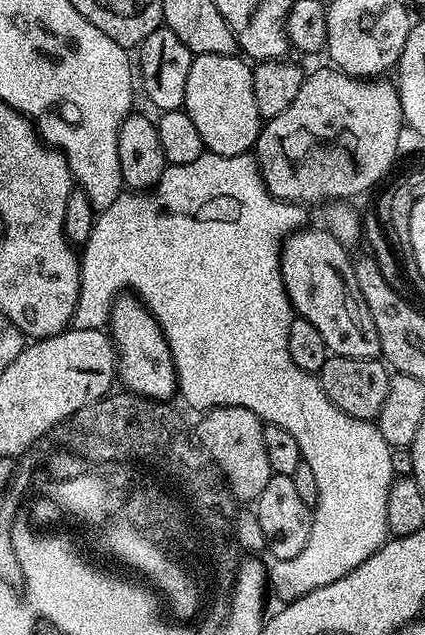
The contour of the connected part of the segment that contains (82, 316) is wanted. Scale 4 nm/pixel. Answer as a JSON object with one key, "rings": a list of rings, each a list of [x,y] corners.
{"rings":[[[206,151],[199,155],[199,159],[194,159],[191,163],[166,164],[163,175],[152,189],[123,191],[117,196],[115,203],[111,203],[111,207],[97,213],[97,222],[91,227],[91,239],[87,239],[87,243],[79,253],[81,258],[79,299],[71,322],[72,328],[75,329],[101,329],[108,320],[109,309],[114,301],[128,291],[148,309],[159,323],[169,344],[173,365],[177,368],[179,397],[182,397],[191,408],[208,411],[219,407],[247,407],[247,411],[255,411],[255,415],[261,422],[283,427],[283,431],[290,433],[295,438],[295,443],[299,443],[301,459],[307,463],[307,467],[311,467],[311,472],[315,474],[319,487],[319,499],[313,509],[311,535],[307,535],[307,547],[303,547],[303,551],[295,555],[295,559],[276,559],[267,569],[267,581],[272,592],[274,589],[282,597],[280,600],[285,603],[294,601],[296,597],[302,597],[305,593],[310,593],[313,589],[323,587],[327,583],[335,583],[335,579],[343,579],[343,575],[355,571],[359,563],[363,563],[379,546],[385,544],[390,536],[387,527],[387,491],[395,476],[391,467],[391,447],[387,439],[383,439],[383,435],[377,430],[376,424],[363,419],[355,419],[339,411],[339,407],[335,407],[335,403],[327,399],[320,380],[314,374],[303,371],[303,367],[295,367],[295,363],[291,363],[291,351],[287,351],[287,331],[291,331],[291,323],[295,314],[281,274],[281,251],[285,238],[290,237],[292,233],[297,232],[306,224],[305,213],[306,210],[297,202],[284,201],[271,195],[271,191],[267,191],[257,166],[257,158],[252,152],[239,155],[215,155]]]}

